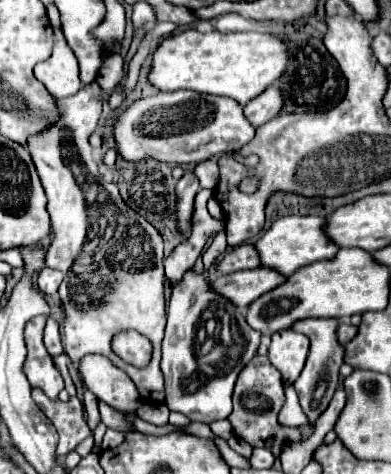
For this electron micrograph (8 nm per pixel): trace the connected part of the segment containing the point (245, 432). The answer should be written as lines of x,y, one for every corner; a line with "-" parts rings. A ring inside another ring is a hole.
254,356
254,360
246,364
246,368
240,372
236,380
232,400
234,400
234,410
228,416
228,420
234,428
234,434
246,440
250,446
270,448
278,456
286,442
300,440
298,428
284,428
276,422
276,416
284,404
284,382
282,382
282,374
272,366
272,362
266,356

